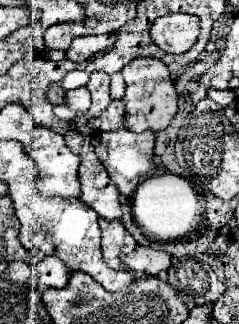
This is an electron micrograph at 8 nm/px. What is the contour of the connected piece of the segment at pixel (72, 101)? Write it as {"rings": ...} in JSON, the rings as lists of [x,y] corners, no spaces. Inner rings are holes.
{"rings":[[[87,87],[67,90],[63,96],[63,104],[73,112],[87,112],[91,105],[91,96]]]}

